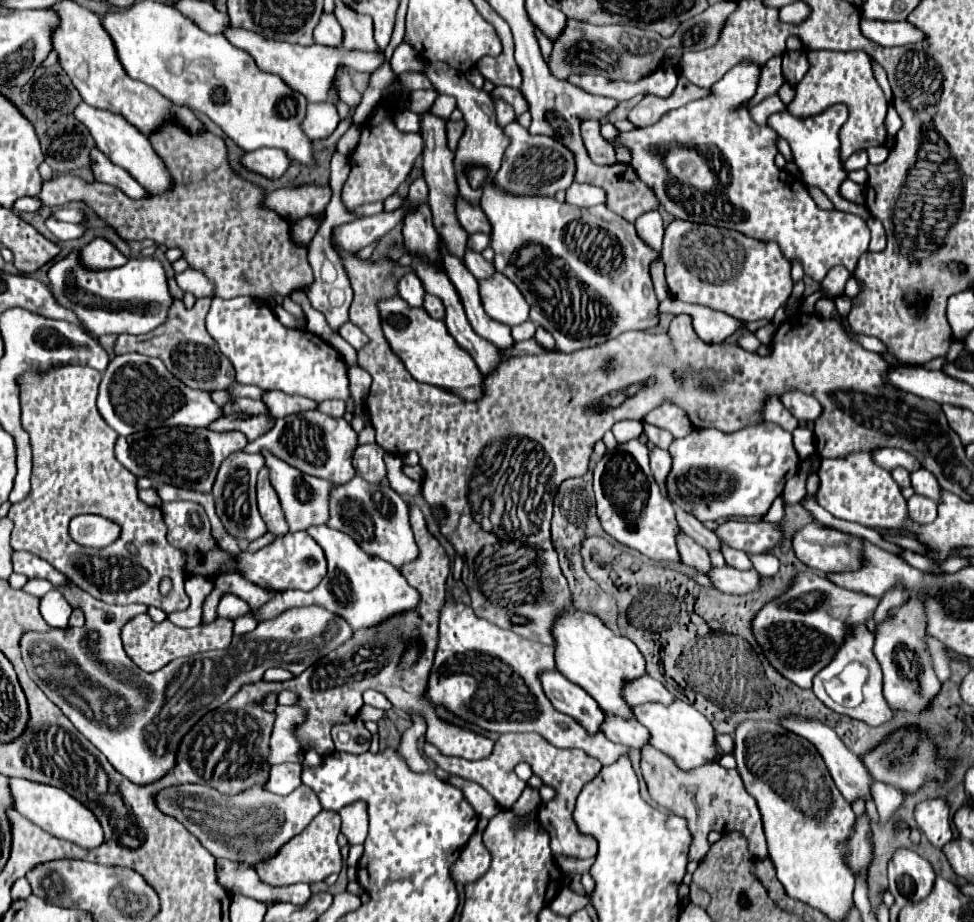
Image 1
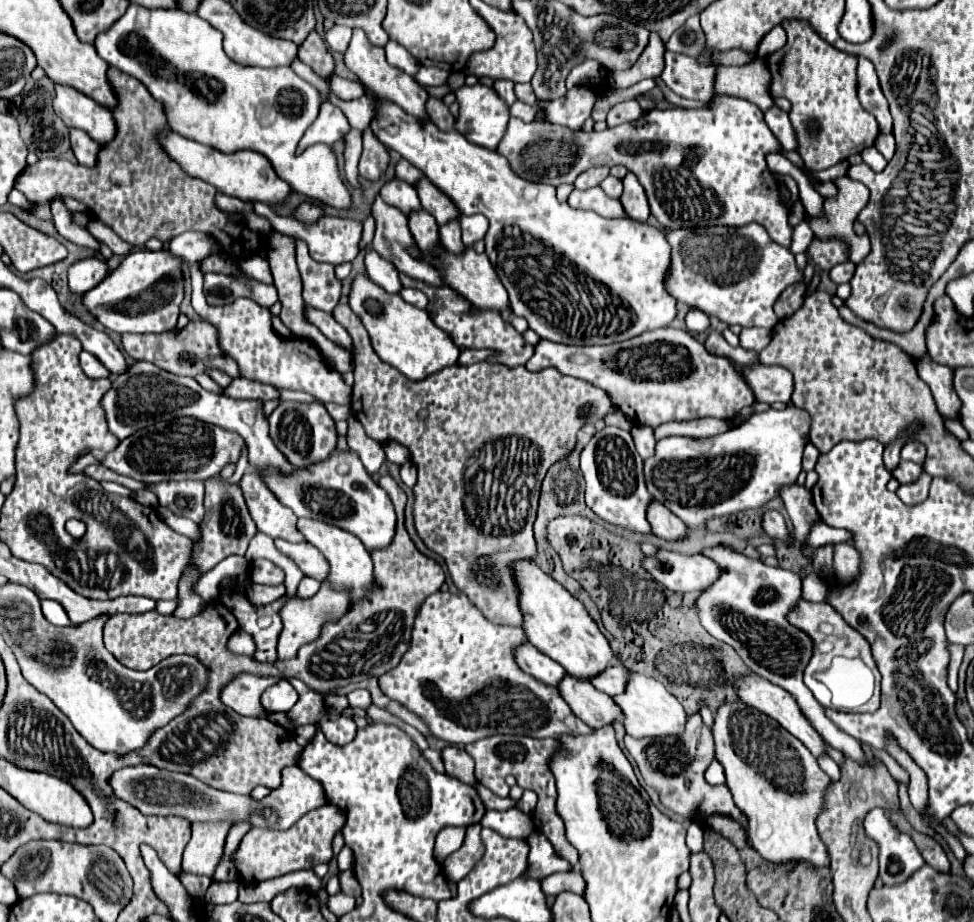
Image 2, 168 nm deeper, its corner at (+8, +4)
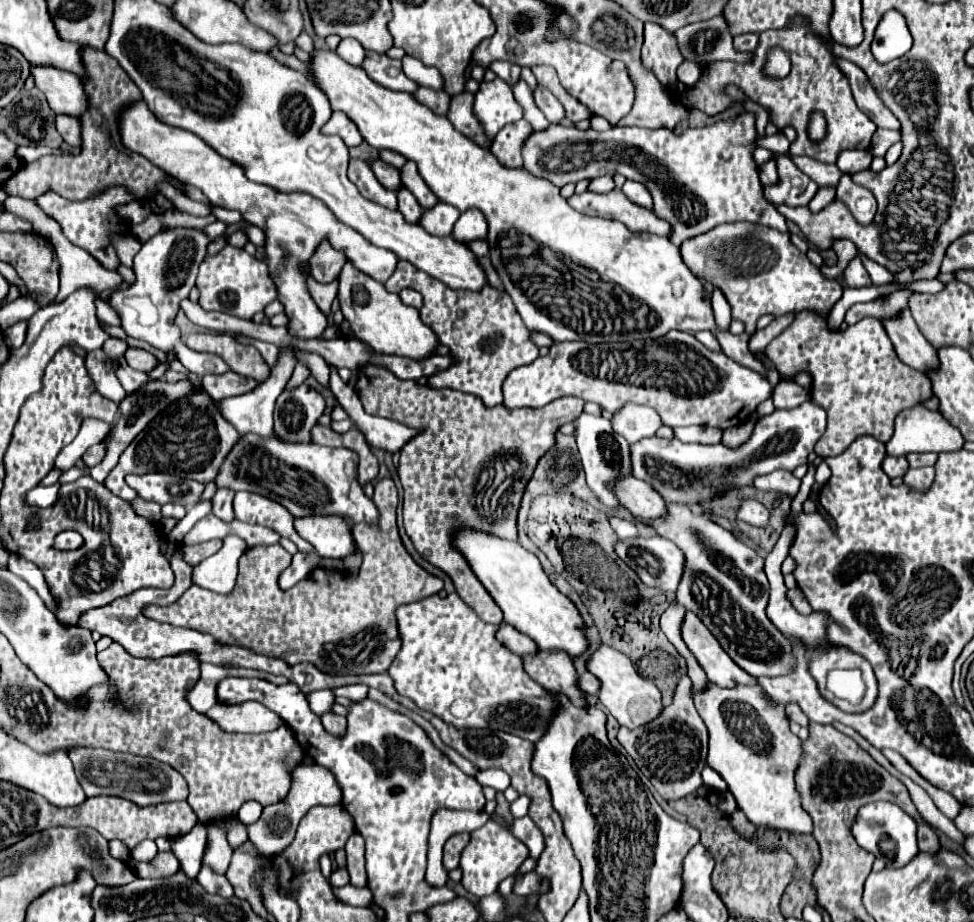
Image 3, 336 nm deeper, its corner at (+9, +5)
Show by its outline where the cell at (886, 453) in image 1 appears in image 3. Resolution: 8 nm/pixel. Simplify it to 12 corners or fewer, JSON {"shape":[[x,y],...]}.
{"shape":[[909,453],[911,467],[935,465],[937,453]]}

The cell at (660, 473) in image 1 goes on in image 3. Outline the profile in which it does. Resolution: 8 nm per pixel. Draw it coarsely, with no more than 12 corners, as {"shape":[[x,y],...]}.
{"shape":[[625,405],[611,419],[629,443],[653,437],[661,427],[655,409]]}

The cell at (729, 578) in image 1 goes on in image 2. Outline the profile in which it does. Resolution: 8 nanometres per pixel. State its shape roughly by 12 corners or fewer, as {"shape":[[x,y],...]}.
{"shape":[[658,548],[640,566],[682,594],[706,590],[720,574],[702,554]]}

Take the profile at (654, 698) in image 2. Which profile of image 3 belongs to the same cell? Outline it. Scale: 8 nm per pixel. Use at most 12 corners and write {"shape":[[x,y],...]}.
{"shape":[[601,645],[587,663],[621,727],[663,711],[659,687],[627,655]]}

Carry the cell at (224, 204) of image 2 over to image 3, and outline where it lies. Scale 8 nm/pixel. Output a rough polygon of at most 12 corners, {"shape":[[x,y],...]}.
{"shape":[[163,185],[167,195],[179,211],[205,217],[211,207],[203,201],[179,195],[171,185]]}

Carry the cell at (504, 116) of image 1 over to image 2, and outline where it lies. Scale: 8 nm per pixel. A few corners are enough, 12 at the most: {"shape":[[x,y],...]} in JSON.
{"shape":[[496,80],[494,90],[506,100],[514,104],[514,82]]}

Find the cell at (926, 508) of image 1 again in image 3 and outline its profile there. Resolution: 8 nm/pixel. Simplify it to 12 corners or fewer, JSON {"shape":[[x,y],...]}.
{"shape":[[933,467],[909,469],[903,483],[925,493],[935,477]]}

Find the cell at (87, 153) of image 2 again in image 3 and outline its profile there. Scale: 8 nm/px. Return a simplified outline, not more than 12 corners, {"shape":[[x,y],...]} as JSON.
{"shape":[[57,115],[57,131],[69,147],[81,147],[81,121]]}

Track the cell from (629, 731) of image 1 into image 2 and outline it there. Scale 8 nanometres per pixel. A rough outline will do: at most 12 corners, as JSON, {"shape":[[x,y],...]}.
{"shape":[[562,678],[558,694],[592,728],[622,718],[586,680]]}

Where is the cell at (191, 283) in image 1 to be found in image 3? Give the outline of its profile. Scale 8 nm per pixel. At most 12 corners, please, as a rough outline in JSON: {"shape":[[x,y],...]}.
{"shape":[[227,245],[197,275],[199,305],[251,319],[277,299],[265,259]]}

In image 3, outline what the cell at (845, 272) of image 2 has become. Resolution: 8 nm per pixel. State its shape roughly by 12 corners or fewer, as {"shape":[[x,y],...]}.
{"shape":[[853,257],[843,271],[847,287],[871,285],[859,257]]}

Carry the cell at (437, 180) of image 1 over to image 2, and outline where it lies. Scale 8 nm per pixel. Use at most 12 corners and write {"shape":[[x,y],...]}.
{"shape":[[354,30],[346,66],[368,90],[426,116],[428,92]]}

